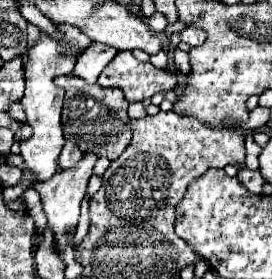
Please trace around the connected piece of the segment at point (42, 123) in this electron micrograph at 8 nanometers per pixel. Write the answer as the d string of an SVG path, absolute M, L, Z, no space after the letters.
M61 26L65 32L63 40L53 40L45 34L41 34L39 42L29 48L29 62L25 66L25 96L21 98L23 110L27 114L27 124L31 126L33 134L27 140L21 140L21 156L29 168L29 172L37 178L37 182L49 180L57 172L57 158L61 154L61 148L65 144L63 132L61 132L61 108L63 108L63 90L53 84L55 76L69 74L75 64L75 56L85 50L91 40L73 26Z

